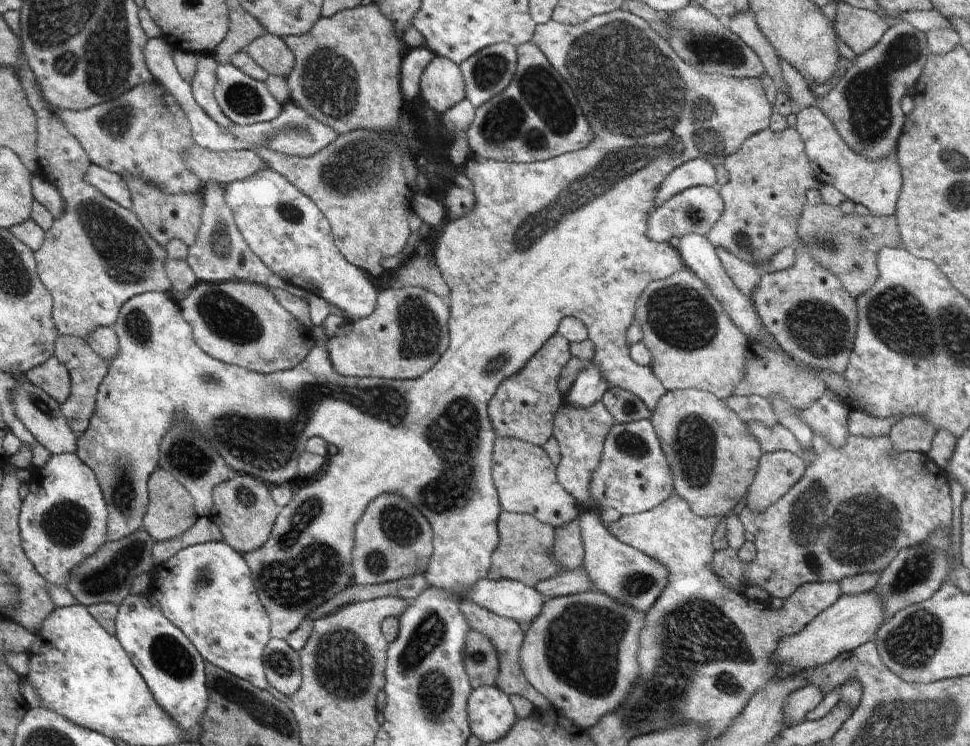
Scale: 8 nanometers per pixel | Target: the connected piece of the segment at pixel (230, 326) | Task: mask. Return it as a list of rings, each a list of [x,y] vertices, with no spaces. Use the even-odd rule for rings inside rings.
[[[246,281],[196,283],[179,304],[183,319],[192,327],[196,344],[212,358],[267,375],[299,365],[313,347],[311,329],[296,320],[271,293],[270,289]]]

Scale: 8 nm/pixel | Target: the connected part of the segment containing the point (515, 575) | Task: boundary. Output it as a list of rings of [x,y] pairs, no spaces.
[[[502,511],[497,518],[497,532],[498,543],[491,554],[488,579],[512,579],[535,587],[540,581],[551,579],[563,570],[551,556],[555,530],[550,525],[538,522],[532,515]]]

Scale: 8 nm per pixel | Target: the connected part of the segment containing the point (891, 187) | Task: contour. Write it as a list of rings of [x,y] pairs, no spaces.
[[[816,107],[796,111],[796,131],[804,143],[804,150],[815,177],[820,183],[832,185],[853,203],[860,203],[877,217],[894,216],[901,191],[902,177],[897,157],[891,155],[881,161],[867,161],[848,148],[832,121]]]

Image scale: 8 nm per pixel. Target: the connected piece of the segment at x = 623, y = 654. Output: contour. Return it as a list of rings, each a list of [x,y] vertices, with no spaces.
[[[598,591],[549,598],[540,614],[531,622],[520,647],[520,666],[528,682],[547,698],[564,716],[578,726],[589,729],[600,717],[611,713],[627,699],[630,689],[639,682],[640,665],[636,662],[638,637],[645,623],[645,614],[621,605]]]

